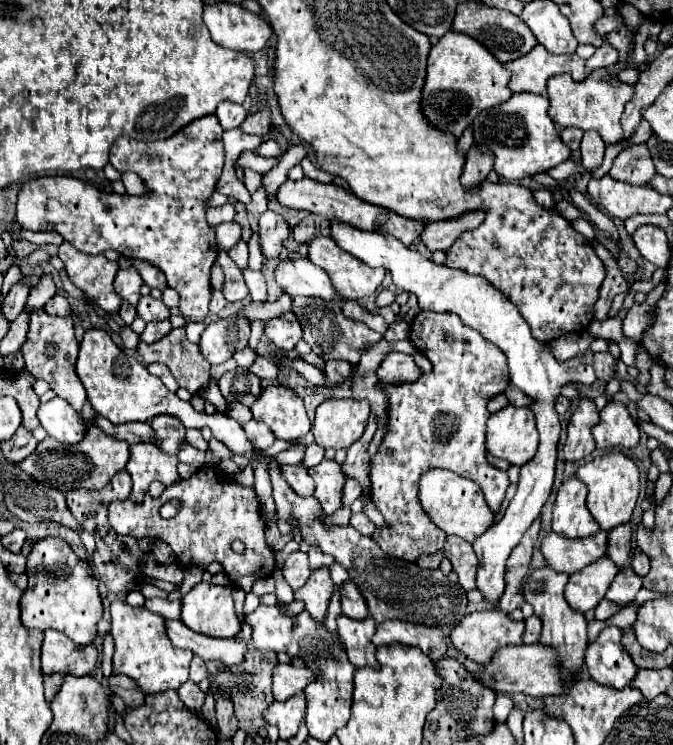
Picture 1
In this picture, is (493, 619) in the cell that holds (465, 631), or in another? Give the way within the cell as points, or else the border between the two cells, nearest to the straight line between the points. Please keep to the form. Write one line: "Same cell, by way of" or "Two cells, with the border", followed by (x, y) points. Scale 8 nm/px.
Same cell, by way of (477, 620)

